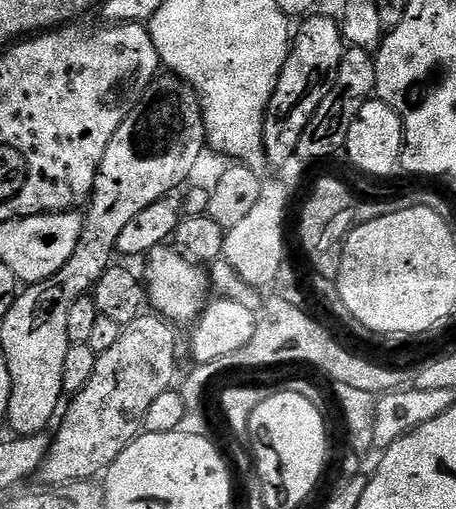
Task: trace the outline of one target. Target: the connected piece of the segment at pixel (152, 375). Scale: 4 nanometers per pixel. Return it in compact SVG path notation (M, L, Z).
M144 313L132 323L123 326L115 346L99 354L92 378L88 379L84 390L71 398L72 403L59 429L51 438L49 453L38 472L38 479L41 479L46 487L69 485L69 483L97 478L109 469L111 463L141 434L144 416L152 407L153 400L170 389L174 383L176 335L173 329L175 328L165 318L154 313Z

